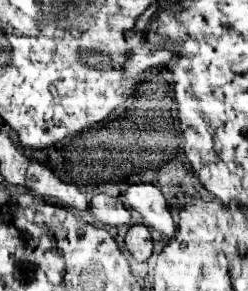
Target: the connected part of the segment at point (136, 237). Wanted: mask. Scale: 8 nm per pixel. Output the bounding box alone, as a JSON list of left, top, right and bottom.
[126,224,152,262]

